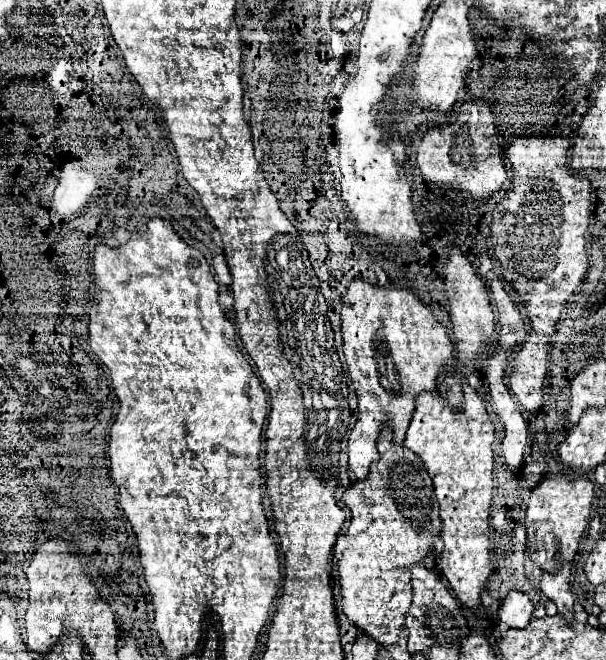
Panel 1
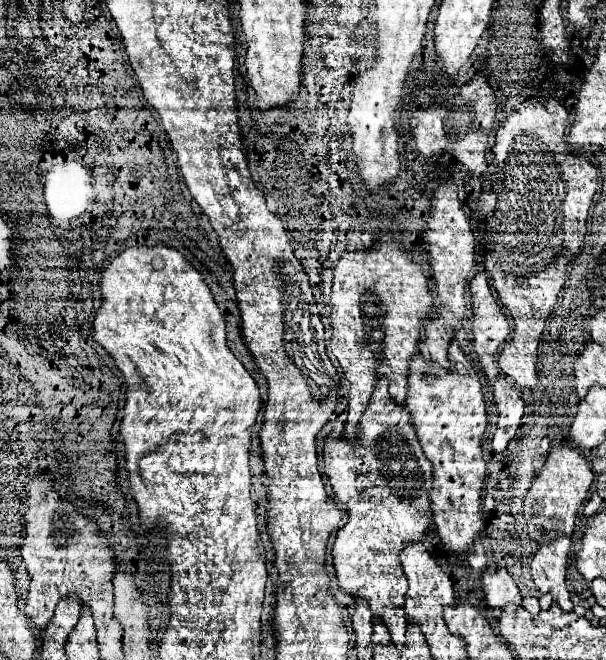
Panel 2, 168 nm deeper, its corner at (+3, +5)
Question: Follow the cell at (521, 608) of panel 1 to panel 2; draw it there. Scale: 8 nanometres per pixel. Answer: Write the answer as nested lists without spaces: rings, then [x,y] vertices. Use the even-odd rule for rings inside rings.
[[[497,568],[495,572],[483,572],[481,574],[483,582],[483,594],[485,600],[491,608],[503,608],[505,604],[521,604],[521,594],[519,588],[515,586],[513,578],[505,568]]]

